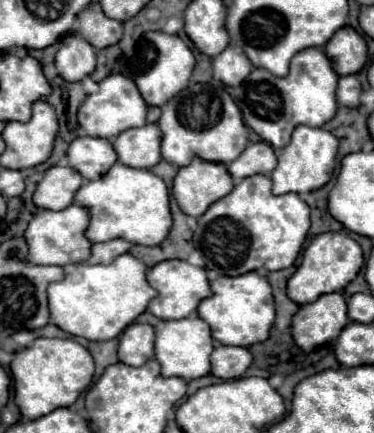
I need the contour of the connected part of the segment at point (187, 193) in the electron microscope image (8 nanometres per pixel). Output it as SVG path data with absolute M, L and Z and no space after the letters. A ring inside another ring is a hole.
M195 158L189 166L179 168L173 180L173 196L181 210L199 218L215 200L221 200L235 186L225 164Z

